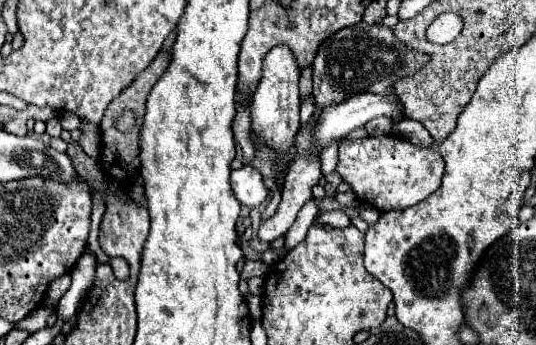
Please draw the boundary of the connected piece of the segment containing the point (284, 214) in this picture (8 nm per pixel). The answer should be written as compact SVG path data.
M303 128L299 130L297 134L297 156L293 158L293 164L289 166L287 170L287 176L285 176L285 184L283 184L283 190L281 190L281 202L275 210L275 214L271 218L267 218L261 228L259 228L259 240L261 242L275 242L277 238L281 238L289 228L291 224L295 222L299 210L313 198L311 196L311 188L319 182L321 178L321 170L319 170L319 158L315 158L313 154L309 154L309 148L311 148L311 128Z

